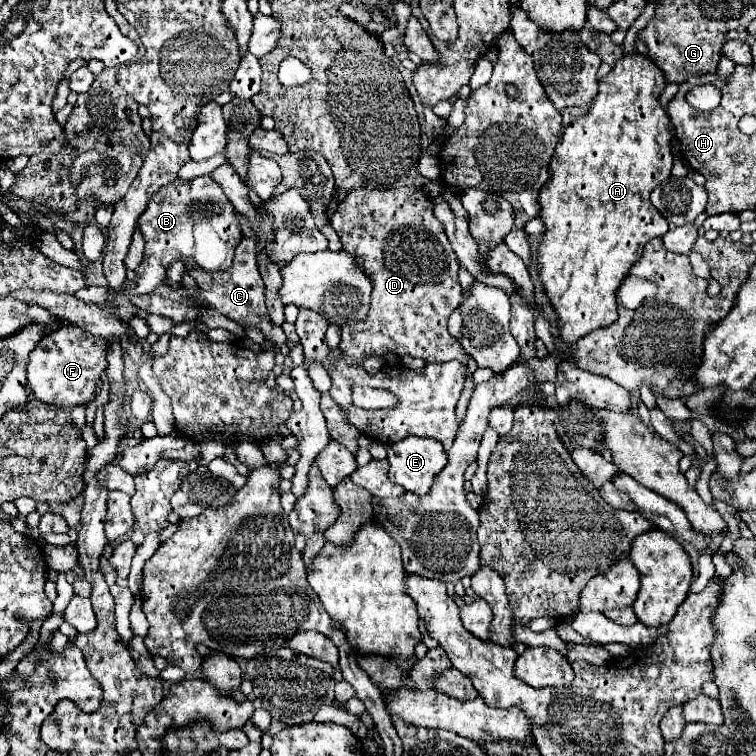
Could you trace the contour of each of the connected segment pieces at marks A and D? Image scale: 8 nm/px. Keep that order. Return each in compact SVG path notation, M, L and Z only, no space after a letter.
M622 56L612 72L600 80L598 96L590 108L570 108L570 112L562 112L560 140L550 162L550 178L538 196L538 216L546 230L538 246L536 270L558 314L560 338L568 344L618 320L618 286L628 276L632 264L640 260L644 246L652 238L668 232L668 222L650 204L650 192L670 176L672 168L670 140L674 132L668 114L658 102L664 86L666 80L662 80L662 72L658 72L646 56Z
M398 188L398 190L354 190L346 194L344 202L340 202L334 212L330 224L342 240L342 246L348 254L354 256L354 262L372 282L372 302L366 318L356 324L341 327L340 350L352 362L362 364L366 356L384 356L386 352L394 352L398 356L414 356L424 362L468 362L470 356L464 348L448 334L446 322L454 308L458 308L462 300L462 290L458 282L460 262L444 234L442 224L432 214L432 200L424 194L422 188Z

